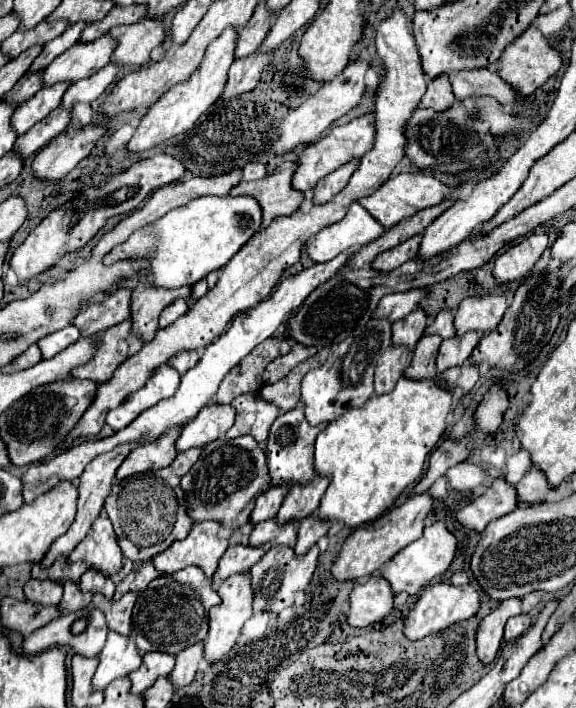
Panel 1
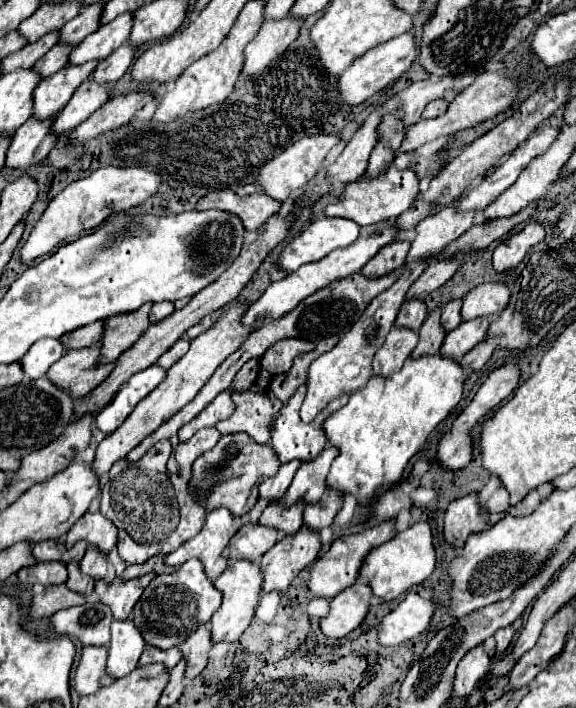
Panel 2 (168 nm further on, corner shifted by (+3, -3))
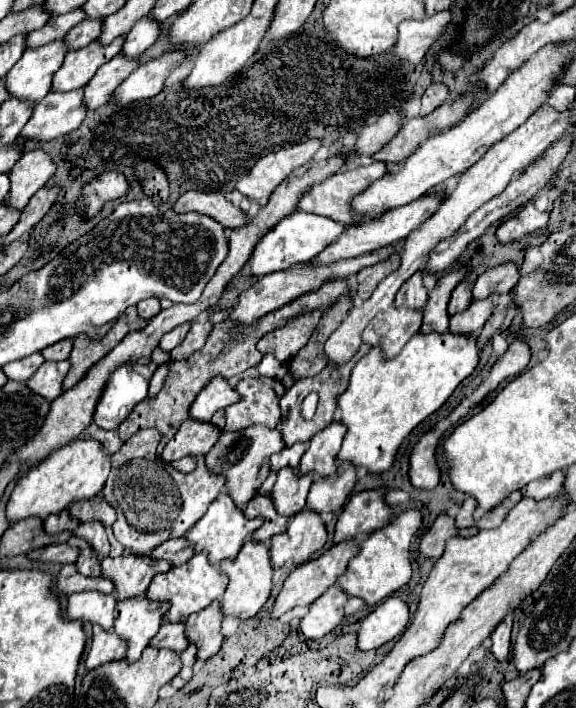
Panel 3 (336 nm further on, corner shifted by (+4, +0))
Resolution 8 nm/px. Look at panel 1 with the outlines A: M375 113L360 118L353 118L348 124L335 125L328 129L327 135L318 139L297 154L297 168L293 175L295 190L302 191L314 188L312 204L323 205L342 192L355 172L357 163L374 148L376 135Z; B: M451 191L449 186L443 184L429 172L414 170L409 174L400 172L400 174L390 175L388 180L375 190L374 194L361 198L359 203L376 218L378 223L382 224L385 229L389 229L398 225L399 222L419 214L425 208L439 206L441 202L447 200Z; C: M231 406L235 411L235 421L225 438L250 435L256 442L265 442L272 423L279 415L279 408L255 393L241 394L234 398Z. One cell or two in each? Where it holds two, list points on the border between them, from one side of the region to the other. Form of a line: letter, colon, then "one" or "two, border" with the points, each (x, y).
A: two, border (357, 162), (351, 160), (339, 166), (328, 173), (315, 187)
B: one
C: one

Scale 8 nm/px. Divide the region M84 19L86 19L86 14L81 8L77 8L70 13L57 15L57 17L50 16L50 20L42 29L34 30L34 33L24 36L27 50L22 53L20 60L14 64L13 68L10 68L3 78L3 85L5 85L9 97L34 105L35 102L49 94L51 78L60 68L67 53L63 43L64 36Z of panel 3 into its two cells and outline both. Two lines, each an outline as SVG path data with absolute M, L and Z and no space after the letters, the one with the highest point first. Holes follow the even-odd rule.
M81 8L67 14L57 15L57 17L50 16L50 20L42 29L34 30L34 33L24 36L26 49L37 49L55 40L64 39L66 33L84 19L86 19L86 14Z
M63 39L37 49L27 49L3 78L7 94L34 105L51 91L51 78L60 68L67 50Z

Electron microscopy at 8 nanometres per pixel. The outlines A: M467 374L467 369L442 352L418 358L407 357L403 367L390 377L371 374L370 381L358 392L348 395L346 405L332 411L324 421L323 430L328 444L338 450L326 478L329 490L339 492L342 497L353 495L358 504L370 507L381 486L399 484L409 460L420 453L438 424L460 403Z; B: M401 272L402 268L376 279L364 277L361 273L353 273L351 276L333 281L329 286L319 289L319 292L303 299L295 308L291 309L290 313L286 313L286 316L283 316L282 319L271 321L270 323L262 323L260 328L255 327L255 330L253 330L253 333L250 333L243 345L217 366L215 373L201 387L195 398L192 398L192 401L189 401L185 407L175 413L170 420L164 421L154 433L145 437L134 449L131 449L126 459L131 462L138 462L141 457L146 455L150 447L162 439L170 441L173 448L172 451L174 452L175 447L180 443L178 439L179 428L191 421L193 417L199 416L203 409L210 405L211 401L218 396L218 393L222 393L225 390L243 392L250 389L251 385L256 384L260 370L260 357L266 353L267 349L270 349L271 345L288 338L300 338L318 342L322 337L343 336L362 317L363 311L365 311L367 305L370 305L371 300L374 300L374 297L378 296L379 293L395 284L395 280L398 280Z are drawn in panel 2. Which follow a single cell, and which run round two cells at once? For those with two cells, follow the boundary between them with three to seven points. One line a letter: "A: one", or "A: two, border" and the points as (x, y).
A: one
B: two, border (259, 358), (250, 358), (235, 373), (231, 381), (231, 390)

